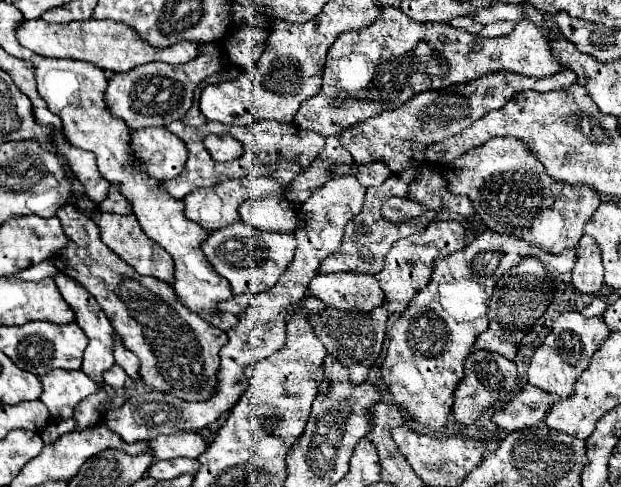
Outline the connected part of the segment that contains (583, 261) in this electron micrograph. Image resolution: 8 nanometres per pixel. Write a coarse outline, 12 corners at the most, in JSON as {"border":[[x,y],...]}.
{"border":[[583,236],[575,248],[571,284],[585,294],[603,286],[599,246]]}

